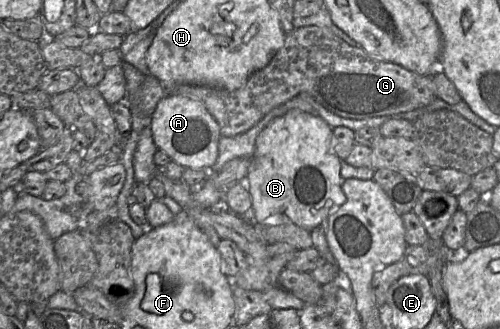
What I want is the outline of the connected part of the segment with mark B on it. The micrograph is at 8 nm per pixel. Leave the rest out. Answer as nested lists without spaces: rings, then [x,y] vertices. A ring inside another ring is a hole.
[[[291,109],[274,118],[257,136],[247,173],[254,216],[268,224],[294,223],[308,231],[327,222],[328,216],[346,201],[342,189],[341,162],[333,146],[332,128],[319,115]]]

